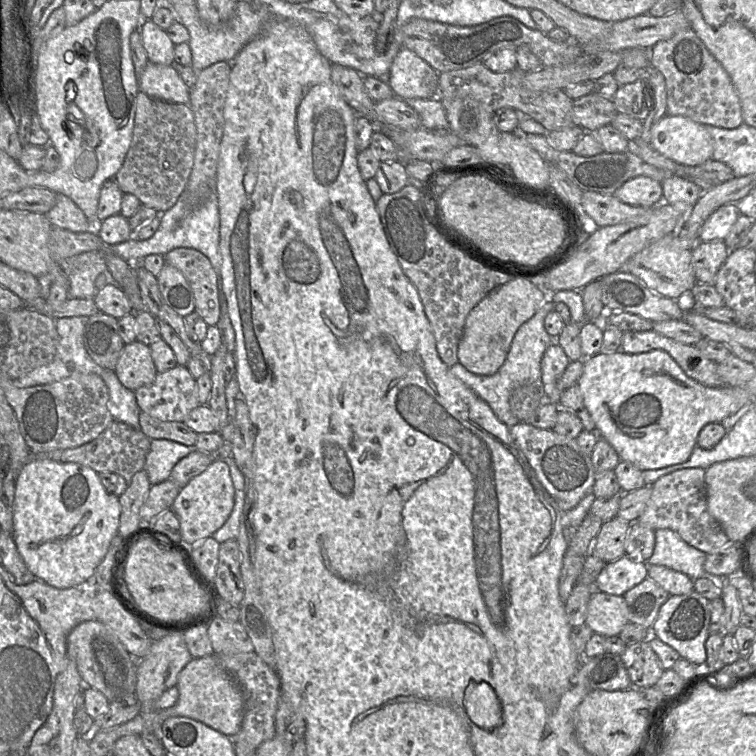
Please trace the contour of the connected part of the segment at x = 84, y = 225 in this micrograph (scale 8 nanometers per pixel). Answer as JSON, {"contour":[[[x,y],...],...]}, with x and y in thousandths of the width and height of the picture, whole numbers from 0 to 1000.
{"contour":[[[74,257],[73,271],[62,280],[61,287],[70,299],[95,307],[126,306],[110,279],[89,259]]]}

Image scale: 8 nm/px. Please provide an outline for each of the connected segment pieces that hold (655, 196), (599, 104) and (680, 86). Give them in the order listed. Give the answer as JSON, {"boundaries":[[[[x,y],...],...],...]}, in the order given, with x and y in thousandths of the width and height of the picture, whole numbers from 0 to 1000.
{"boundaries":[[[[856,233],[829,238],[811,258],[828,270],[853,275],[866,274],[877,267],[874,242]]],[[[786,122],[759,131],[757,138],[758,164],[775,175],[787,175],[807,164],[816,149],[810,132]]],[[[914,37],[865,60],[861,90],[878,101],[882,152],[905,153],[926,164],[959,171],[972,171],[983,163],[979,131],[966,102]]]]}

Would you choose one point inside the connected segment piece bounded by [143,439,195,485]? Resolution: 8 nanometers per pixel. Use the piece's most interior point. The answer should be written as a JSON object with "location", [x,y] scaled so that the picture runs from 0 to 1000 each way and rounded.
{"location":[216,602]}

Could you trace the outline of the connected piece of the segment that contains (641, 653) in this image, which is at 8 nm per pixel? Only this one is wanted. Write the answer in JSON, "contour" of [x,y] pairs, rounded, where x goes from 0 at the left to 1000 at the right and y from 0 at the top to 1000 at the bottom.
{"contour":[[[856,848],[829,853],[820,870],[835,899],[835,909],[864,909],[878,889],[872,870]]]}

